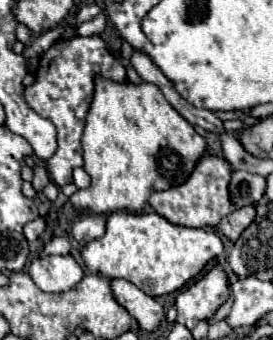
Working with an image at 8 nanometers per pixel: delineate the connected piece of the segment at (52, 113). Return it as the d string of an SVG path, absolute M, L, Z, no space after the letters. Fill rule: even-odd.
M74 36L70 40L58 40L44 56L40 56L36 82L24 90L24 98L28 106L36 110L40 116L52 120L52 124L58 130L58 150L46 162L52 182L56 186L70 184L72 170L78 166L84 166L84 158L82 158L84 150L82 150L80 138L82 138L84 120L92 102L96 74L114 76L118 82L126 80L124 66L110 54L110 50L106 48L104 40L100 40L100 36Z

